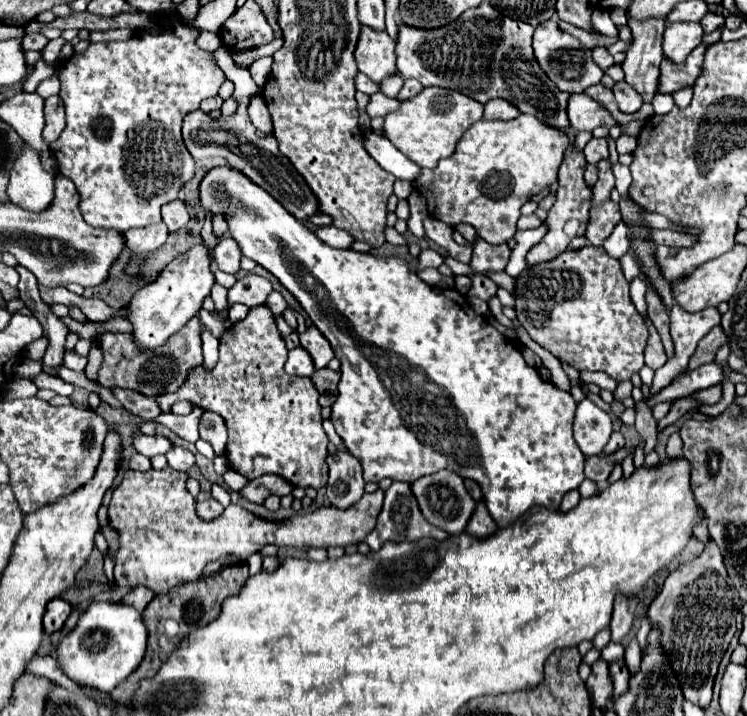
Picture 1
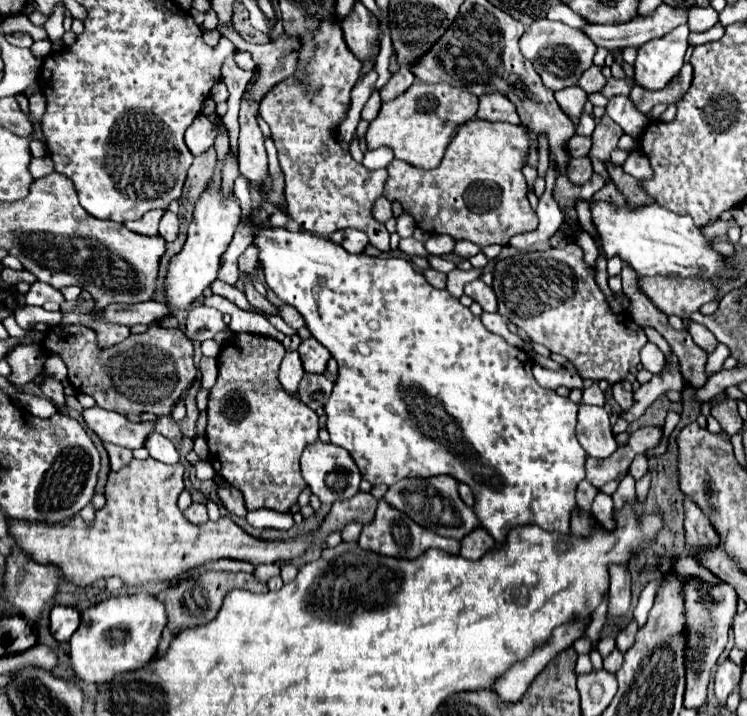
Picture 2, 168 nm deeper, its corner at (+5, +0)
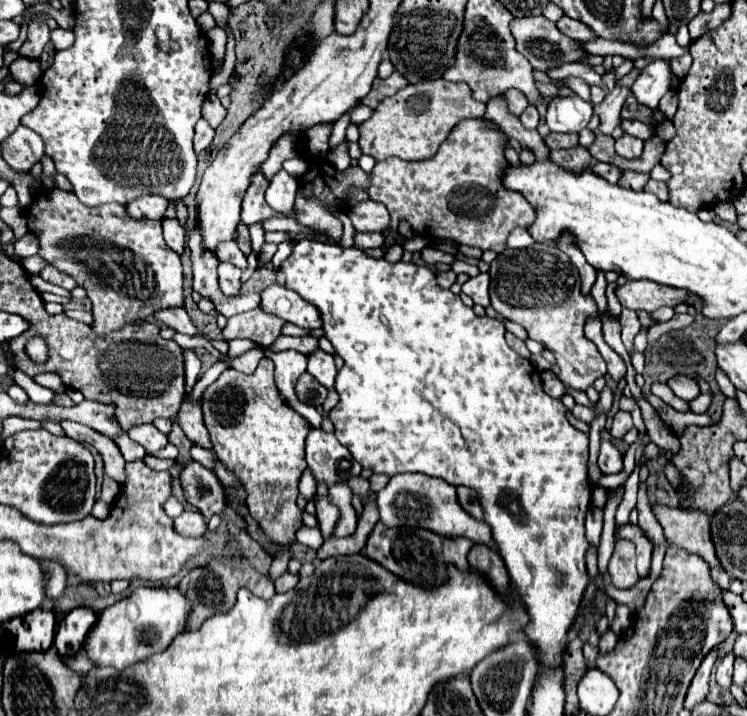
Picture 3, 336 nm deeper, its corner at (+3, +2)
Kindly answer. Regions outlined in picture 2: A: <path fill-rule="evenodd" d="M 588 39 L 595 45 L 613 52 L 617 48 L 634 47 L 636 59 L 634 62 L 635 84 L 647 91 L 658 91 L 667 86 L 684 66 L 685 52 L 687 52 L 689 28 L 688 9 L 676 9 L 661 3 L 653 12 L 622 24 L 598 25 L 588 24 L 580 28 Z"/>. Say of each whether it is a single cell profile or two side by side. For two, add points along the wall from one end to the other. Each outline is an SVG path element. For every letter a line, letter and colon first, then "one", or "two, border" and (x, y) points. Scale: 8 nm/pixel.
A: two, border (687, 23), (681, 23), (673, 27), (661, 37), (650, 39), (637, 49)

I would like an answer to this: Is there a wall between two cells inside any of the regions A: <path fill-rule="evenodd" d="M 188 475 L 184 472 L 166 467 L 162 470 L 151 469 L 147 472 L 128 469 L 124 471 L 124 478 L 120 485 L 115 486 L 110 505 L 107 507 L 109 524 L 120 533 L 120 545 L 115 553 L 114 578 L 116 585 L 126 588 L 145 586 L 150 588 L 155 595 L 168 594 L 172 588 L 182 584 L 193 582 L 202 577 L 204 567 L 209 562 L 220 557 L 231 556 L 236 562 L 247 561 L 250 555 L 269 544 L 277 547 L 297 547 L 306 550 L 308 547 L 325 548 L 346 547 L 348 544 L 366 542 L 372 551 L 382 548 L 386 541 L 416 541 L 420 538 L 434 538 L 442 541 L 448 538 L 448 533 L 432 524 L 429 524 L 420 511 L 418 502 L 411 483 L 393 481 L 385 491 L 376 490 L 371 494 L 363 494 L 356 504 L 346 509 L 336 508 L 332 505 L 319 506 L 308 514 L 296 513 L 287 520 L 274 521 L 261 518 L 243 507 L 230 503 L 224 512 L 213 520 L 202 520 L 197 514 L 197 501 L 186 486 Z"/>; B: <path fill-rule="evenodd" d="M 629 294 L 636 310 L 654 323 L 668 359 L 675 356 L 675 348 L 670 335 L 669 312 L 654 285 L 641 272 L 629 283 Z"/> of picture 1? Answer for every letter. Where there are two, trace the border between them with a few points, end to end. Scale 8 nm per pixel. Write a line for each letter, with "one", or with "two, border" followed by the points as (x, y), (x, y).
A: two, border (385, 491), (376, 523), (366, 536), (365, 541)
B: two, border (638, 277), (645, 283), (644, 299), (647, 316)

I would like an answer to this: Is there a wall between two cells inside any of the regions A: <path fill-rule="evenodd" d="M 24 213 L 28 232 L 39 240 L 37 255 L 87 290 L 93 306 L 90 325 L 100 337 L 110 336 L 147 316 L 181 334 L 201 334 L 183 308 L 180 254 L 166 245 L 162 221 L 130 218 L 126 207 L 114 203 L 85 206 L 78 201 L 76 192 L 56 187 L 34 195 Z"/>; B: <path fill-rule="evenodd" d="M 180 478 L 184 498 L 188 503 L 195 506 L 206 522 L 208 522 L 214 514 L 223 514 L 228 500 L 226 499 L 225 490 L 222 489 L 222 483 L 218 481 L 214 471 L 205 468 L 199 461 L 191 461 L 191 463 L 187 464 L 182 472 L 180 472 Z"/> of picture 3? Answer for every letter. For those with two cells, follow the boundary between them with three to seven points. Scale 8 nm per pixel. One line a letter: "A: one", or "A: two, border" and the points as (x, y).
A: two, border (182, 307), (164, 307), (157, 309), (152, 315)
B: one

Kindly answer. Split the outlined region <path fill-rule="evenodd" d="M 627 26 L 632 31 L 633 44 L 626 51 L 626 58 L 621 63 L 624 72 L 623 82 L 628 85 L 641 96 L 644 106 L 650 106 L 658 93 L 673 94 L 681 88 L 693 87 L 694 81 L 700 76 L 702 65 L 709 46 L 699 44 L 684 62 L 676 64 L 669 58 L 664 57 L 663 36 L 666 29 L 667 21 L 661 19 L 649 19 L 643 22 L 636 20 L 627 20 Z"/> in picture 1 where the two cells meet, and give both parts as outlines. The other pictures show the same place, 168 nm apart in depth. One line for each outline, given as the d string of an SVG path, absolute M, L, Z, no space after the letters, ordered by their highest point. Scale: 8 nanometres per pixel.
M631 19L627 21L634 42L632 47L625 52L626 58L621 63L624 72L623 82L628 83L630 87L636 90L636 93L641 96L644 106L650 106L659 93L660 63L664 57L663 36L667 21L661 19L649 19L643 22Z
M699 44L684 62L676 64L663 57L660 63L659 93L673 94L681 88L693 87L694 81L700 76L702 65L709 46Z

